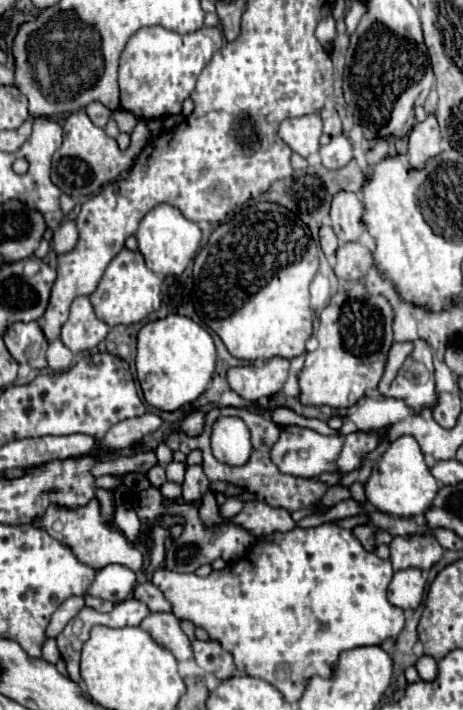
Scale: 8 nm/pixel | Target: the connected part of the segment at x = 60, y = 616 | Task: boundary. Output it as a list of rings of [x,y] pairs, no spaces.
[[[70,597],[70,599],[66,599],[66,601],[56,609],[56,613],[52,615],[50,625],[48,625],[48,629],[46,629],[46,635],[48,635],[48,637],[56,637],[56,635],[66,627],[66,623],[68,623],[82,607],[84,607],[84,599],[82,599],[82,597]]]

